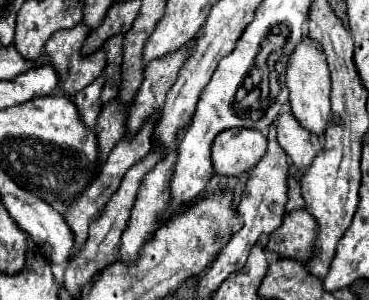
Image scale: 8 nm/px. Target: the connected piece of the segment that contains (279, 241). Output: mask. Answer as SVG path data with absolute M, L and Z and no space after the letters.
M292 210L284 216L282 226L276 228L266 244L266 250L292 260L310 260L318 240L318 222L306 210Z

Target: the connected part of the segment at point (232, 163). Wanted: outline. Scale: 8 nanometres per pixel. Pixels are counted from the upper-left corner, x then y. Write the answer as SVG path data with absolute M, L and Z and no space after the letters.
M230 128L216 136L212 144L214 170L220 176L240 176L256 166L266 152L266 136L258 130Z

